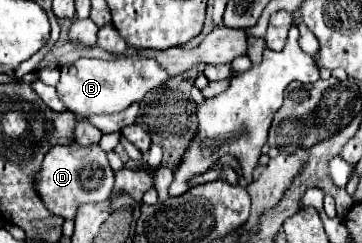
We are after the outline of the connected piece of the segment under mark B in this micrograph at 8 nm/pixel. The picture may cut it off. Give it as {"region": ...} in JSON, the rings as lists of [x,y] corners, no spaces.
{"region":[[[132,49],[128,55],[120,55],[114,61],[102,59],[78,59],[72,65],[62,67],[60,81],[56,85],[58,97],[64,107],[80,117],[102,115],[102,113],[118,113],[126,109],[134,101],[142,101],[144,95],[152,89],[162,87],[168,81],[168,71],[152,57],[146,57]]]}

